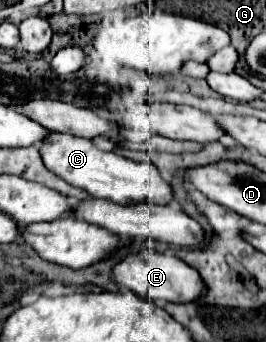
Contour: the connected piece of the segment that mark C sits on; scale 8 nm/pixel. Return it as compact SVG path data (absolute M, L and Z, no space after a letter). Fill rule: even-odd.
M54 133L42 141L40 155L44 159L44 165L50 167L50 171L60 175L66 183L88 191L92 197L108 199L118 205L130 205L130 203L170 205L174 201L174 191L170 183L162 179L160 171L152 163L136 163L112 151L102 151L90 139L80 139L66 133Z

